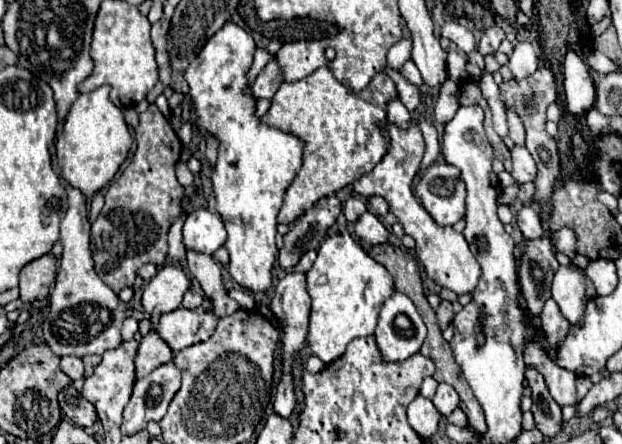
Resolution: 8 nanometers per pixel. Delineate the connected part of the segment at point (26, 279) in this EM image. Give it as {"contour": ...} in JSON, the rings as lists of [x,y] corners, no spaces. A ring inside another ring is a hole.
{"contour":[[[46,253],[24,265],[20,273],[20,299],[24,303],[48,299],[56,279],[56,261],[52,253]]]}

